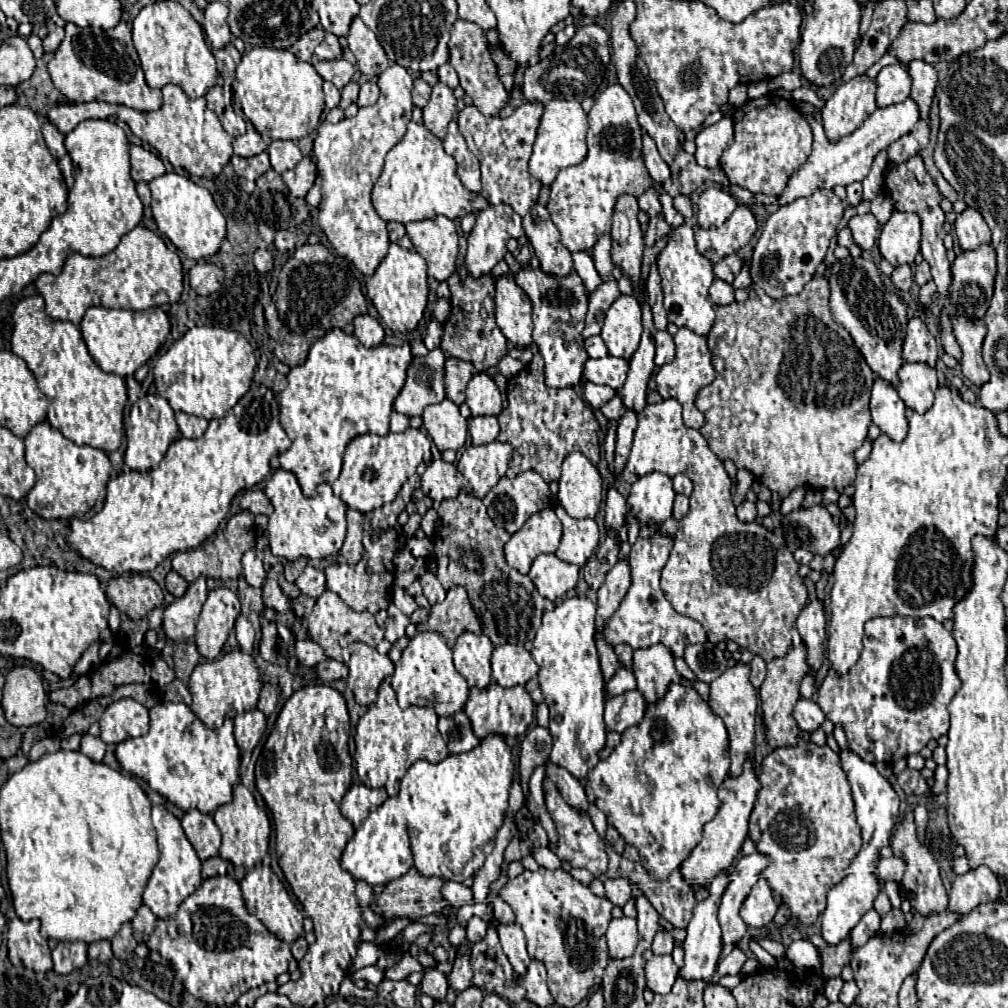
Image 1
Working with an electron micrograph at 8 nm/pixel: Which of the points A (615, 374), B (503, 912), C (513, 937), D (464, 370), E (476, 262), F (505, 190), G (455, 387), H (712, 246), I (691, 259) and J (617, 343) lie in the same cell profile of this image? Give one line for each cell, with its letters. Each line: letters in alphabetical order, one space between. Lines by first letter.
A
B
C
D G
E
F
H
I
J

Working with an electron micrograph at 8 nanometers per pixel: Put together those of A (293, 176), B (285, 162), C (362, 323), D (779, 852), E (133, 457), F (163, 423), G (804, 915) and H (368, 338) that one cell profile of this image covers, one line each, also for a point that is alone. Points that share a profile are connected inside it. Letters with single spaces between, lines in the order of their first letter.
A
B
C H
D G
E F

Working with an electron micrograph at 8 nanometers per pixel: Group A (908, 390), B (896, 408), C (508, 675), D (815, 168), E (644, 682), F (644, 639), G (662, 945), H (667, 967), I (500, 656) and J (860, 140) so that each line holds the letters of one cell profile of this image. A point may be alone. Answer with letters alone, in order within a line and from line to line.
A
B
C I
D J
E
F
G
H

